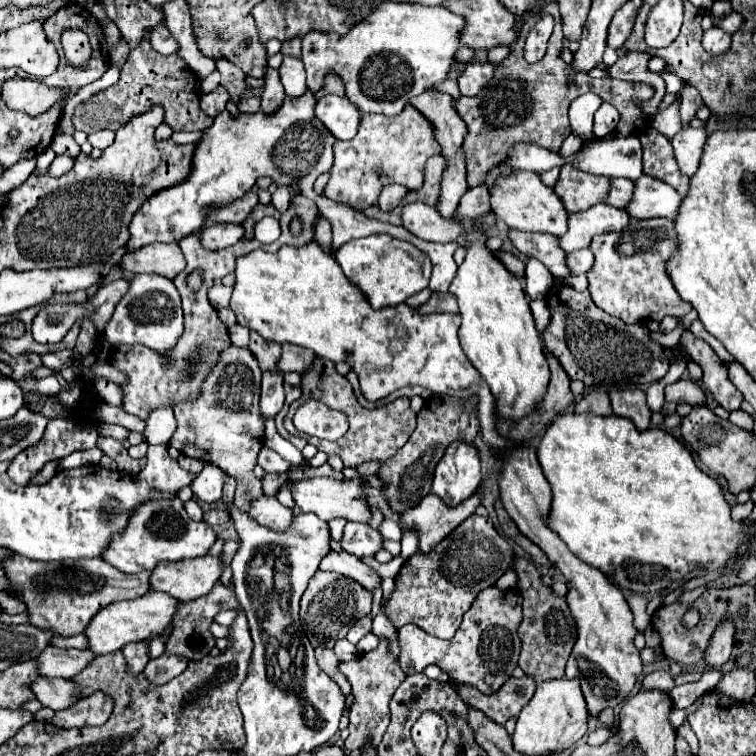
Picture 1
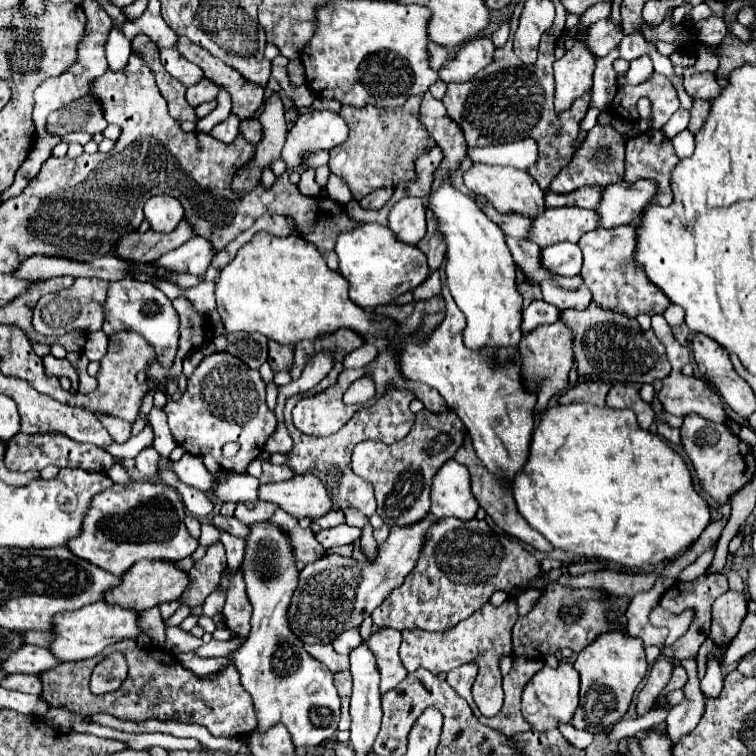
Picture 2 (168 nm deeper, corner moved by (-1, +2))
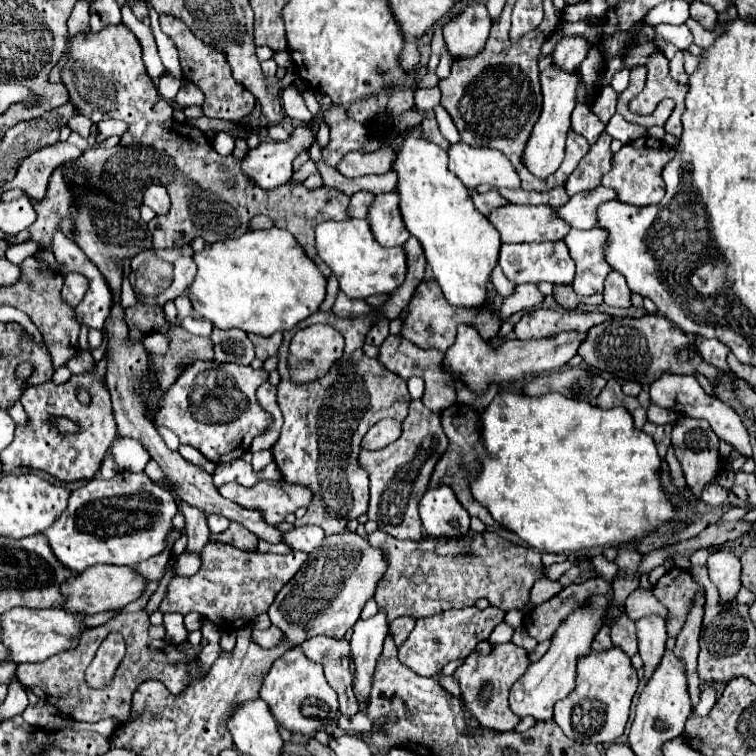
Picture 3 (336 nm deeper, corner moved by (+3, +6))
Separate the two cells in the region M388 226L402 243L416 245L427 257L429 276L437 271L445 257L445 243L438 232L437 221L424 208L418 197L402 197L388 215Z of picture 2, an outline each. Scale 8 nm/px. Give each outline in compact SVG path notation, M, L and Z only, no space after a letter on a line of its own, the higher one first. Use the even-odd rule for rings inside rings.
M402 197L389 212L389 229L402 243L416 245L427 231L427 214L424 200L418 197Z
M426 216L427 231L423 239L416 244L420 251L423 251L427 257L427 265L430 270L429 276L434 271L437 271L445 257L445 243L443 243L441 235L438 232L437 221L434 221L432 216Z

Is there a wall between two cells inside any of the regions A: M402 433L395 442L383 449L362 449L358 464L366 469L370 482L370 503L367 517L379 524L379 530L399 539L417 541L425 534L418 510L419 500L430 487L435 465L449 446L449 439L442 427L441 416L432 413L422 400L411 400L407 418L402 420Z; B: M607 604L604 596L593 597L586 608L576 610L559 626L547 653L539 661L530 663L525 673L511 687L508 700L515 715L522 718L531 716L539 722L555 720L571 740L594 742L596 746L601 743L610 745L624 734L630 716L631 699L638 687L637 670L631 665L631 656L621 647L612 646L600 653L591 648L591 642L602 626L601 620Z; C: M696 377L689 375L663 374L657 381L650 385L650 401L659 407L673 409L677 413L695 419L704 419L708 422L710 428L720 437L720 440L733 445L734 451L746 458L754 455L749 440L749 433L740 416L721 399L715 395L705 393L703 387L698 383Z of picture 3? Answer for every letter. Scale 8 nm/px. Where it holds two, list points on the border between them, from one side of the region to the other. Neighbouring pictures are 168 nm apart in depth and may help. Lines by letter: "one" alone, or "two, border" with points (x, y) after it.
A: one
B: two, border (591, 650), (577, 659), (573, 690), (554, 705), (553, 719)
C: one

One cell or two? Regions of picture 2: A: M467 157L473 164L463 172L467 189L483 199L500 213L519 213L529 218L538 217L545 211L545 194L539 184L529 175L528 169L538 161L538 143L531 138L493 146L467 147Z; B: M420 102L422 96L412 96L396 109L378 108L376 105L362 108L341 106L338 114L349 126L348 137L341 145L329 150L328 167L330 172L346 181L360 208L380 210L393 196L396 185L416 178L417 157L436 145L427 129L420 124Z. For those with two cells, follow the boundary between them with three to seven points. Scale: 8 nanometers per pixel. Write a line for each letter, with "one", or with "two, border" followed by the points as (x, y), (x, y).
A: two, border (473, 162), (509, 165), (526, 170)
B: two, border (393, 188), (388, 186), (379, 187), (362, 196), (357, 201)

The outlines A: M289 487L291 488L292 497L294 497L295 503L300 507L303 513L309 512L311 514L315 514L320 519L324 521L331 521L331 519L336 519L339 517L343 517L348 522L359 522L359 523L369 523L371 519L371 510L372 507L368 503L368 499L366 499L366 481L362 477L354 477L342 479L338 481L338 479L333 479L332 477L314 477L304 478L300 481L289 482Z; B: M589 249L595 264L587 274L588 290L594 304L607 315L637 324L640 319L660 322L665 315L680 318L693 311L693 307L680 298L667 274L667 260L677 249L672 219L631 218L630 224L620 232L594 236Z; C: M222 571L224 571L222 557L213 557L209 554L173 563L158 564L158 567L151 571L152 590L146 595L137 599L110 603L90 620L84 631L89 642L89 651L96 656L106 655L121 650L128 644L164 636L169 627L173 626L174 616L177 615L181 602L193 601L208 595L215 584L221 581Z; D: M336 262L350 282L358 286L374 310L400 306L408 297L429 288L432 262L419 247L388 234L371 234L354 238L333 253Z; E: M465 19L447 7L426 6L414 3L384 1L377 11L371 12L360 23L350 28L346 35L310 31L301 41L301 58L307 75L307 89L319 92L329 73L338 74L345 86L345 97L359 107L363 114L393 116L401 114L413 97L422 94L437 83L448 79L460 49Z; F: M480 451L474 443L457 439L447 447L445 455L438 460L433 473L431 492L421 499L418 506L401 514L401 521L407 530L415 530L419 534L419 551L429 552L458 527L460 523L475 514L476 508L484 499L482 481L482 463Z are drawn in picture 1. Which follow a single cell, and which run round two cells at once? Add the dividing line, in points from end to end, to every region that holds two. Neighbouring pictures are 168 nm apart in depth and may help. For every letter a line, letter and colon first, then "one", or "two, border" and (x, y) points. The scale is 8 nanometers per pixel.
A: one
B: one
C: two, border (152, 590), (160, 590), (181, 601)
D: one
E: one
F: two, border (480, 486), (456, 505), (444, 503), (431, 492)

